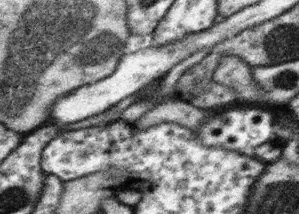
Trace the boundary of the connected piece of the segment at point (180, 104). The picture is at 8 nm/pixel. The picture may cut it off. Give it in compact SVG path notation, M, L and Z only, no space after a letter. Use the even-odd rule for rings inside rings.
M171 98L146 111L133 125L136 130L145 130L162 122L170 122L196 130L212 114L214 111L198 109L190 102Z

